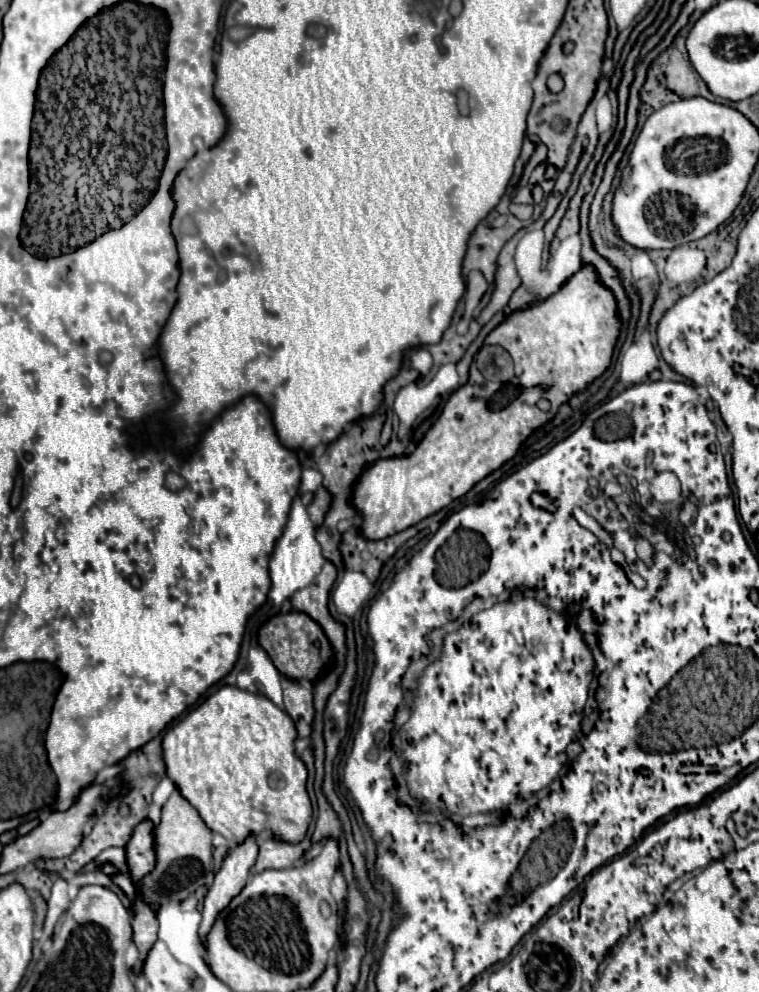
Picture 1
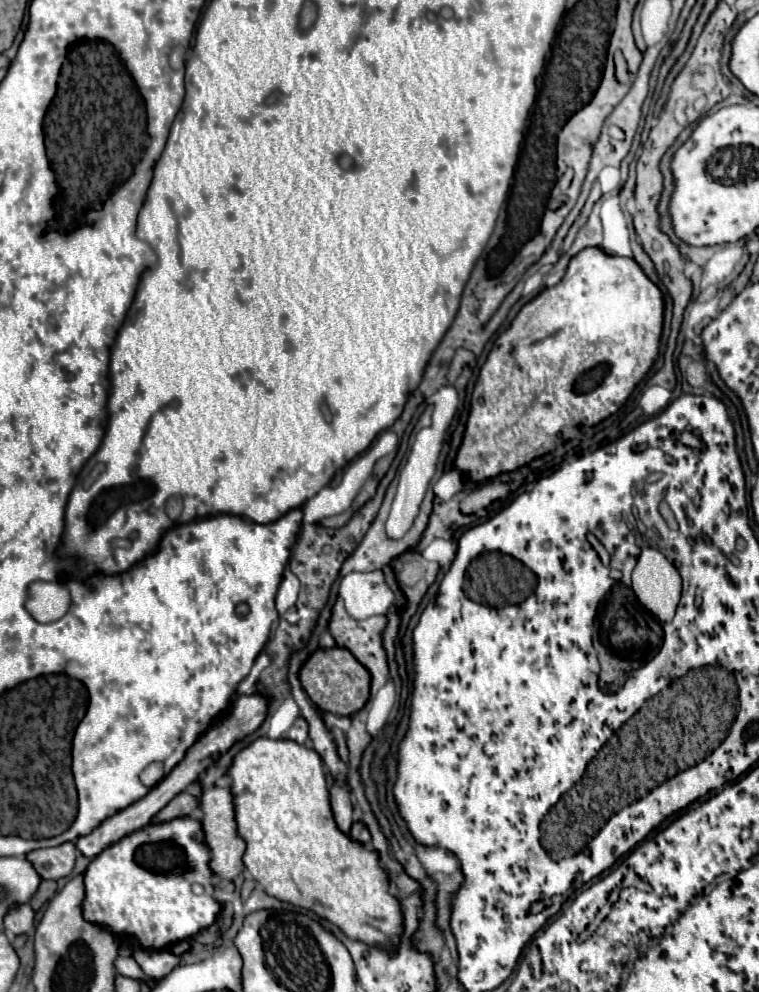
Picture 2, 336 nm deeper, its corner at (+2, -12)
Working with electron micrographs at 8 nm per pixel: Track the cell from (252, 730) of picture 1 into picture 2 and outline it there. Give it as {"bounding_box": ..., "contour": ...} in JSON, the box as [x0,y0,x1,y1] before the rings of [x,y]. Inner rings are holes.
{"bounding_box":[227,738,403,944],"contour":[[[257,738],[235,754],[227,776],[231,778],[237,834],[247,846],[243,864],[269,896],[313,910],[317,916],[337,924],[353,940],[367,944],[397,942],[403,920],[397,898],[389,892],[387,872],[381,868],[377,852],[367,852],[335,826],[323,764],[315,750],[293,740]]]}

